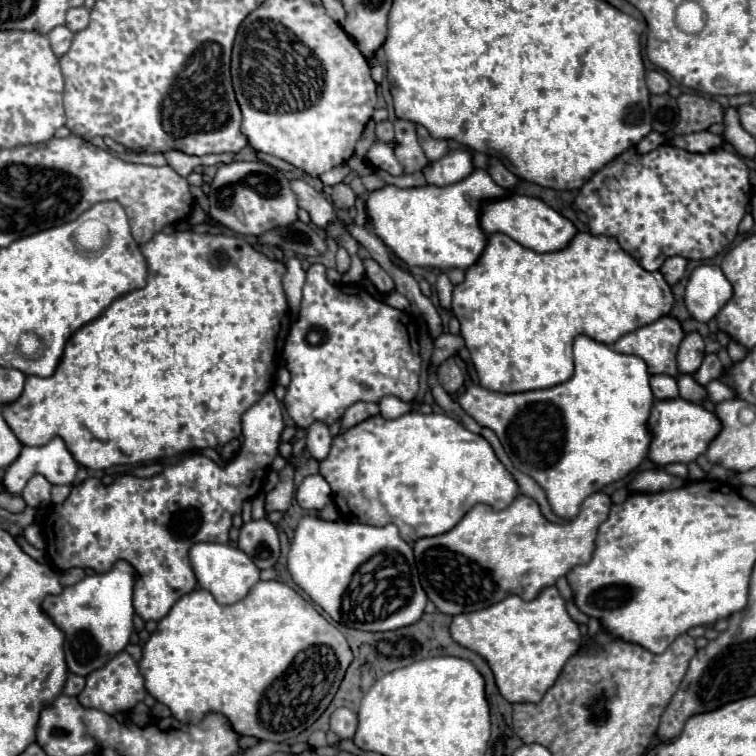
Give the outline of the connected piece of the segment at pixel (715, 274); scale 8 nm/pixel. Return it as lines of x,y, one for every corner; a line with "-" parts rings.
697,266
685,286
685,306
699,322
709,322
733,296
733,286
719,266

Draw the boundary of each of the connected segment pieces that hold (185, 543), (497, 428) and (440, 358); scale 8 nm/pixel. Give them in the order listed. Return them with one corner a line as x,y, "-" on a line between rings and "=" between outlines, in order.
273,390
265,392
265,396
263,396
257,404
253,404
253,408
249,408
249,412
245,412
245,416
241,418
241,428
243,444
235,458
233,458
233,468
231,468
231,464
217,464
217,462
213,462
213,460
207,458
207,456
189,456
189,458
179,460
175,466
167,466
161,474
157,474
157,476
153,476
153,478
121,476
119,480
115,480
115,482
109,484
109,486
101,484
99,478
87,478
83,484
75,486
75,488
71,490
69,498
67,498
63,504
55,506
55,514
49,514
46,519
46,522
50,522
48,525
49,530
47,530
47,556
49,556
51,564
53,564
57,570
69,570
69,568
79,566
79,568
91,568
91,570
95,570
95,572
107,572
109,568
113,568
113,564
115,564
117,560
127,560
127,562
137,570
137,574
139,574
139,578
137,578
137,588
135,588
135,594
133,594
135,612
137,612
143,620
155,620
155,622
159,622
159,620
171,610
171,606
173,606
181,596
185,596
187,592
191,592
191,590
197,586
197,578
195,578
195,574
193,574
193,570
191,570
189,556
187,556
189,548
191,548
193,544
197,544
197,542
229,542
229,528
231,528
233,512
241,512
243,502
245,502
245,498
249,496
249,490
247,490
247,488
251,488
251,498
261,490
263,478
265,478
267,470
271,468
273,458
279,454
279,440
281,440
281,432
283,432
283,416
281,416
281,404
279,404
279,400
275,398
=
589,336
575,338
573,354
573,378
553,388
529,390
521,394
499,394
470,381
457,398
461,408
471,414
479,426
487,426
499,436
513,466
531,476
545,490
553,512
567,520
577,516
579,506
587,496
601,490
605,484
623,480
645,460
651,444
647,420
653,406
653,392
649,388
651,374
639,356
619,354
=
443,334
439,338
435,338
435,352
429,360
431,366
439,368
441,362
445,362
449,356
453,356
457,352
457,348
463,348
463,338
459,334

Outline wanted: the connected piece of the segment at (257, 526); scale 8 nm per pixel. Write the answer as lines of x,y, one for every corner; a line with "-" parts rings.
263,518
263,520
251,520
243,524
239,530
237,546
255,562
257,568
273,568
281,554
279,534
275,526

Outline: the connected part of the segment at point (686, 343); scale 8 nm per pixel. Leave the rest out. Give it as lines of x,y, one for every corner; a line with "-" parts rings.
697,332
687,334
679,346
679,352
677,352
679,374
691,374
693,376
699,370
703,356
705,356
703,338

